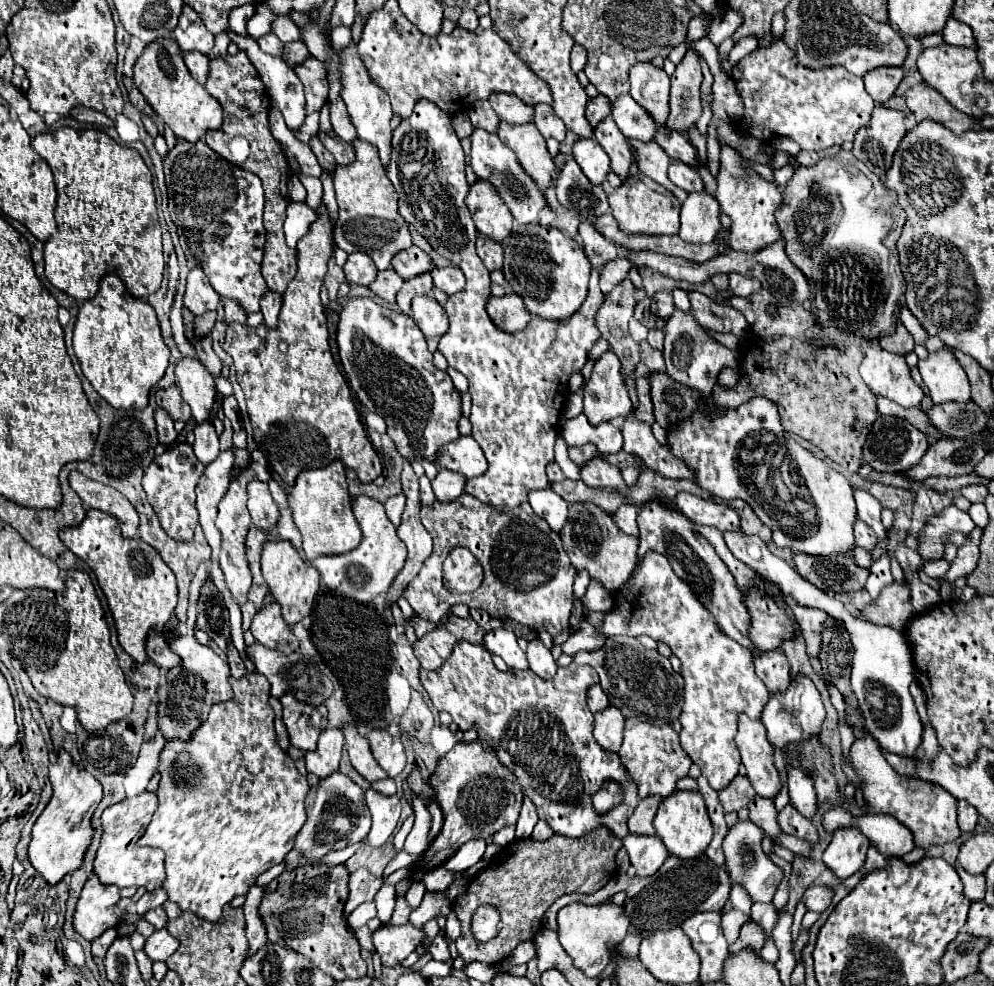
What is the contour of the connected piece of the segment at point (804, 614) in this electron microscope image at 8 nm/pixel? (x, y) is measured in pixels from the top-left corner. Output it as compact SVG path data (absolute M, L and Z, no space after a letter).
M786 596L786 602L790 604L790 608L794 610L798 624L802 628L804 640L806 640L806 650L812 658L818 658L820 654L820 636L818 636L818 628L822 628L822 622L828 620L828 614L824 610L818 608L806 608L806 606L798 606L792 598Z

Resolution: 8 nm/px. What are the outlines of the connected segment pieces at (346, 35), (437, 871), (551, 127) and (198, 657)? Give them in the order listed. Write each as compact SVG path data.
M346 26L334 28L331 30L330 37L334 51L340 54L342 49L352 40L351 28Z
M438 866L438 868L434 868L434 870L430 870L428 874L424 874L424 878L422 878L422 882L426 884L426 888L428 890L436 890L436 892L444 892L447 898L448 886L454 882L454 878L456 878L456 874L454 872L450 872L450 870L446 870L444 866Z
M536 104L536 114L534 114L534 124L540 130L540 134L544 138L556 138L558 142L564 140L566 136L566 126L562 124L562 120L558 120L558 116L554 116L552 106L548 104Z
M192 634L176 638L174 642L170 642L170 648L184 662L182 662L182 668L172 668L166 674L166 682L158 688L158 698L160 698L158 728L168 740L172 738L188 740L192 730L206 720L212 704L230 700L232 696L232 688L228 684L230 670L228 670L228 664L214 650L196 642Z

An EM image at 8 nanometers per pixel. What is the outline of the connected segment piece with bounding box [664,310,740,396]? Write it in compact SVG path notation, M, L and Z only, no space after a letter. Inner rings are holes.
M674 310L674 314L666 320L664 326L664 360L666 360L666 374L672 376L674 380L690 386L692 390L698 390L702 396L710 396L712 388L716 384L716 376L722 368L738 368L738 356L734 356L734 350L726 348L724 344L716 342L706 328L702 328L692 312L680 312Z

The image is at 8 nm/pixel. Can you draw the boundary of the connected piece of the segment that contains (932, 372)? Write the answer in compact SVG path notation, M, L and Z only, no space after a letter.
M946 348L930 354L926 360L920 360L918 370L926 388L930 390L930 398L934 404L942 404L948 400L970 400L970 384L966 372Z

